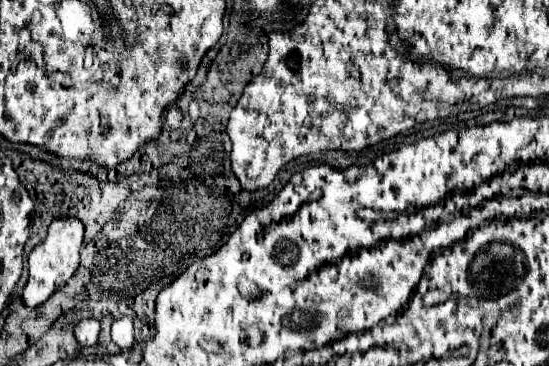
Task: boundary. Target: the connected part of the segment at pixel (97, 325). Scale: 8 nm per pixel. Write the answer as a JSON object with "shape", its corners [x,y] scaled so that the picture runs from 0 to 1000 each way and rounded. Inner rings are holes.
{"shape":[[[173,869],[148,874],[137,891],[137,918],[148,945],[173,945],[180,934],[180,913],[184,913],[184,880]]]}

